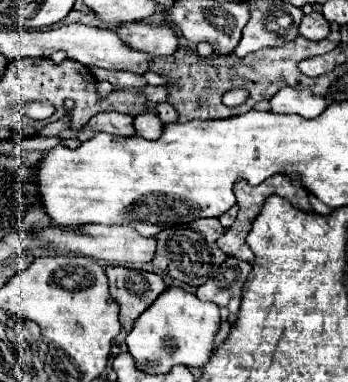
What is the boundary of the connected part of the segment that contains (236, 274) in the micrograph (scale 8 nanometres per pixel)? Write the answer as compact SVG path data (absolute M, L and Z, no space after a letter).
M227 258L227 262L219 266L217 274L209 278L201 288L197 288L195 294L203 302L213 302L217 306L225 306L229 312L239 312L241 290L249 272L249 262Z

